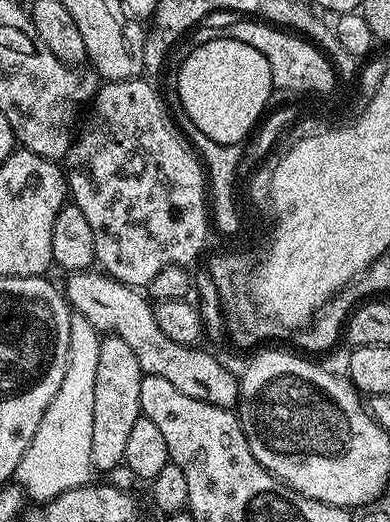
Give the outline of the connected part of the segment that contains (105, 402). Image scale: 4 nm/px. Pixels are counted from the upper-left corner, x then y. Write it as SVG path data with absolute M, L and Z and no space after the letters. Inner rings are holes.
M113 337L103 338L100 345L100 357L96 364L96 393L92 393L92 457L91 468L95 472L113 472L114 468L123 466L124 449L128 446L128 437L136 421L143 418L140 409L140 381L142 380L140 361L136 361L136 353L128 346L128 341Z

